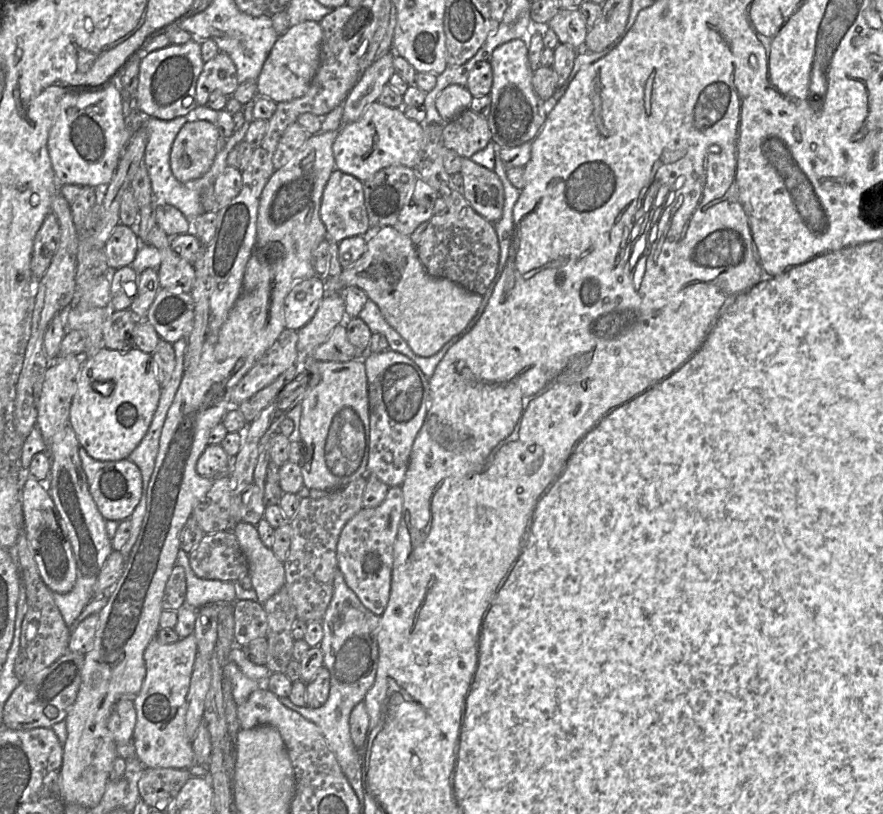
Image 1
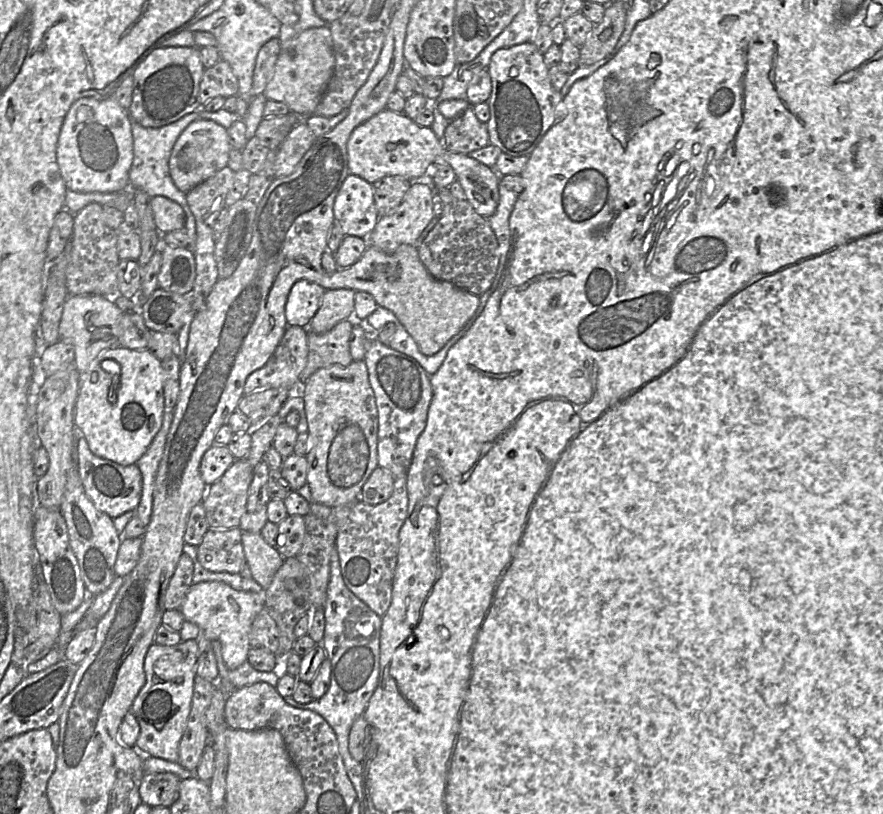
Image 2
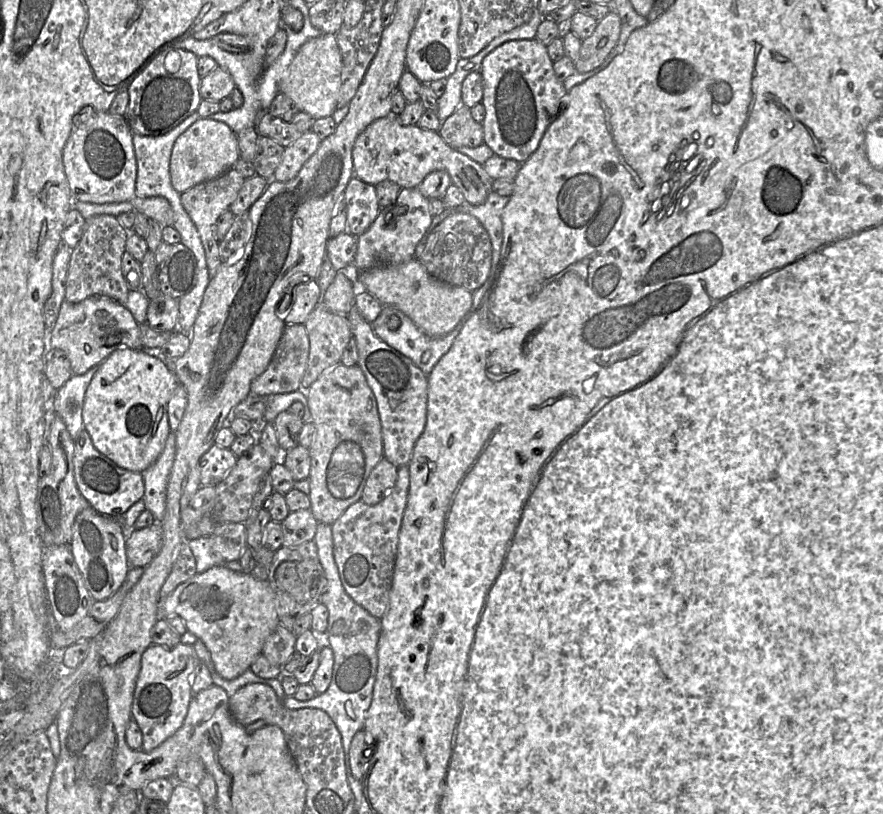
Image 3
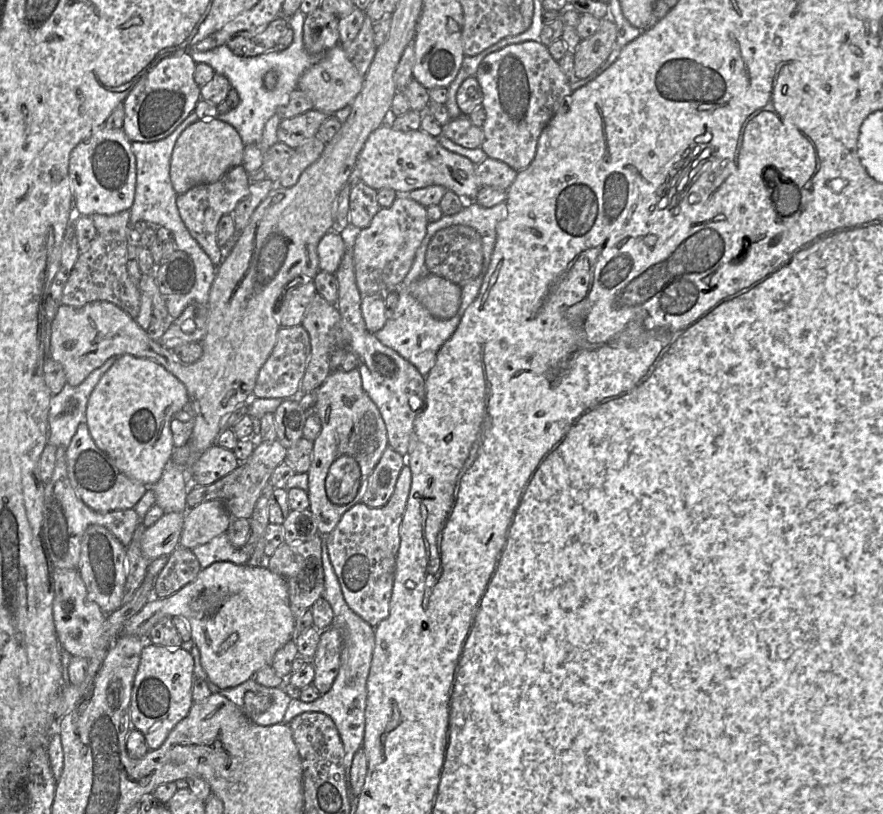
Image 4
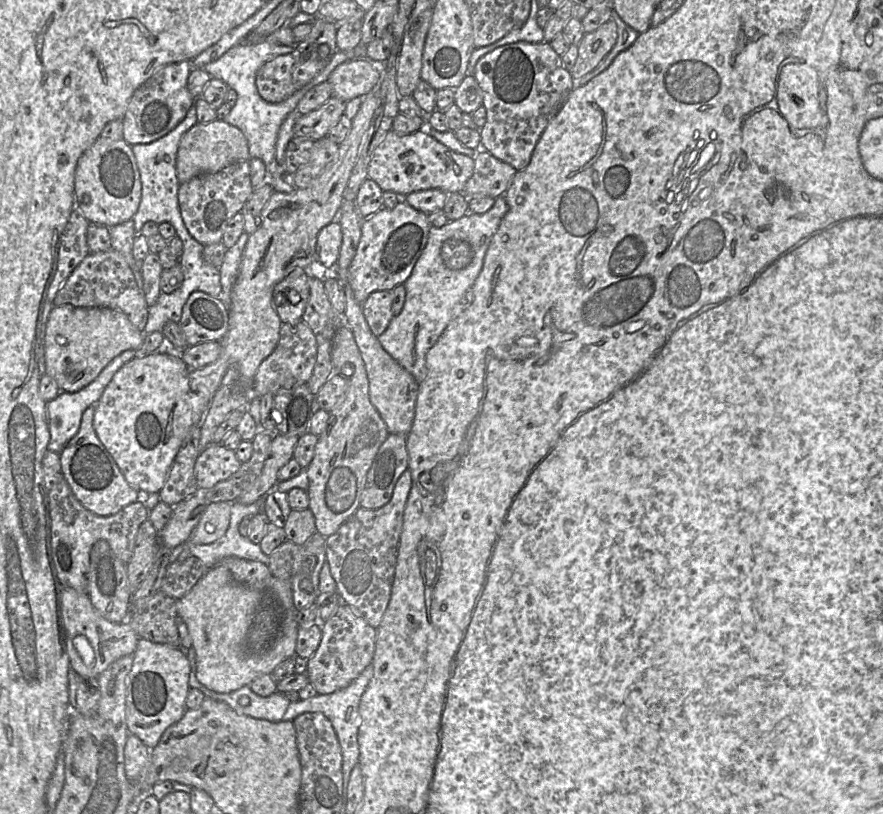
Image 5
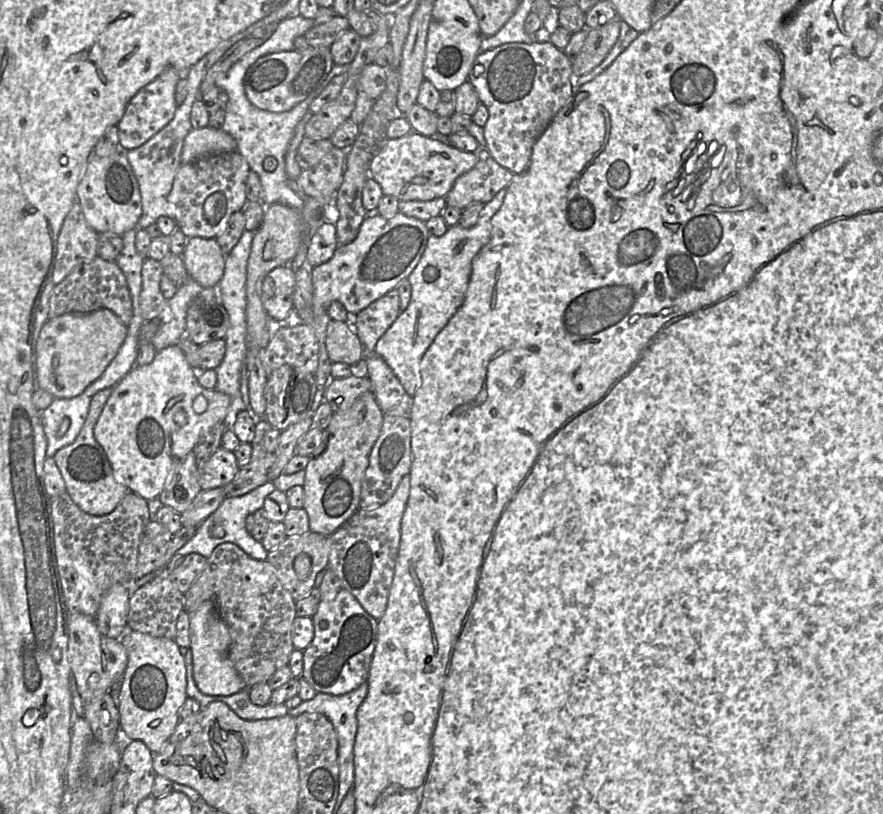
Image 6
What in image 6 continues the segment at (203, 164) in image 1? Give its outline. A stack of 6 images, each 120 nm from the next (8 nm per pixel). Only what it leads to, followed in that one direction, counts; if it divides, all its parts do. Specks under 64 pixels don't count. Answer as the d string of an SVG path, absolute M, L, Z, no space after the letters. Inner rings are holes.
M210 126L192 129L184 141L181 162L187 164L209 155L233 151L237 151L237 142L224 130Z

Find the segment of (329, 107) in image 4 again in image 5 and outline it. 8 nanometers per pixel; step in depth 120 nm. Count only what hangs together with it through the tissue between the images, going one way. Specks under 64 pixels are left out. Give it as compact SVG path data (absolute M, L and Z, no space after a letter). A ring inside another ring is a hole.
M355 58L338 65L330 74L332 97L345 102L366 95L379 81L380 69L367 58Z

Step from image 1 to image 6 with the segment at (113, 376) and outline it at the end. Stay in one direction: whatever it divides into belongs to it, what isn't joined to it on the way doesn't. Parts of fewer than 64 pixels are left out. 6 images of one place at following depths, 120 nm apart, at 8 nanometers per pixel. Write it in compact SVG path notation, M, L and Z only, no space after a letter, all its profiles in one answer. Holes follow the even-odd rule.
M172 345L158 351L149 364L135 365L113 387L94 426L94 438L103 448L115 478L148 501L159 496L176 462L193 452L198 441L214 426L231 419L231 404L227 394L203 388L198 382L198 371L190 366L178 345Z

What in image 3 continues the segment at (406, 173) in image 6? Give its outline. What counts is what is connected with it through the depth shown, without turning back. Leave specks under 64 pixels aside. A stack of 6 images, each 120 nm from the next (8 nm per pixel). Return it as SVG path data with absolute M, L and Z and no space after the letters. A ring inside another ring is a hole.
M395 116L379 118L359 134L352 149L352 160L354 176L374 186L392 181L402 188L417 188L431 172L443 170L460 189L466 204L482 204L492 192L493 179L481 164L448 145L438 131L417 124L403 125Z

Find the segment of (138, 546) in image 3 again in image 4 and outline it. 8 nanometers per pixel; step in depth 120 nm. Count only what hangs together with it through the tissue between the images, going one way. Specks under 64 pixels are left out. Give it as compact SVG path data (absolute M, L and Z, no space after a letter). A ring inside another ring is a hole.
M185 512L164 513L152 526L145 529L141 539L141 549L150 561L160 556L169 556L178 546L182 533Z

